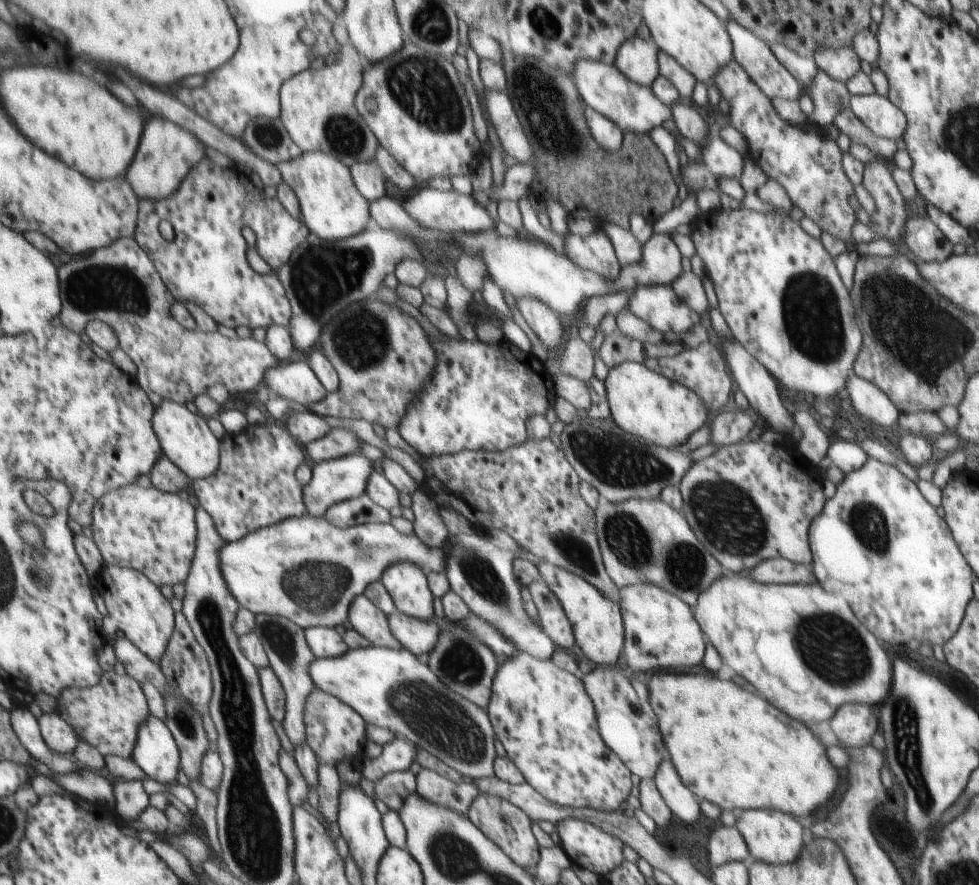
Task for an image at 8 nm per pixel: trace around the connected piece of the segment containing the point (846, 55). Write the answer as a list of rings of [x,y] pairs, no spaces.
[[[852,46],[841,49],[818,48],[814,50],[812,57],[818,69],[826,72],[830,78],[843,83],[861,72],[860,56]]]

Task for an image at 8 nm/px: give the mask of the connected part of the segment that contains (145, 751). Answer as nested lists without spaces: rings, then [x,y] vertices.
[[[152,715],[141,726],[133,759],[150,778],[163,784],[178,784],[183,768],[181,746],[173,730],[160,718]]]

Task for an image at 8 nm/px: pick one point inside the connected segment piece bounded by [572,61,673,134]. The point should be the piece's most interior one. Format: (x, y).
(635, 108)

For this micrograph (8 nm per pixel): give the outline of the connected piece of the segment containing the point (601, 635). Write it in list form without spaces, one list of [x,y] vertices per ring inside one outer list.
[[[542,561],[536,566],[541,578],[558,598],[562,598],[561,605],[570,610],[570,622],[578,626],[578,646],[584,656],[590,660],[590,665],[616,664],[622,648],[625,648],[624,627],[620,616],[620,604],[606,596],[598,586],[588,582],[584,577],[574,574],[573,571]]]

